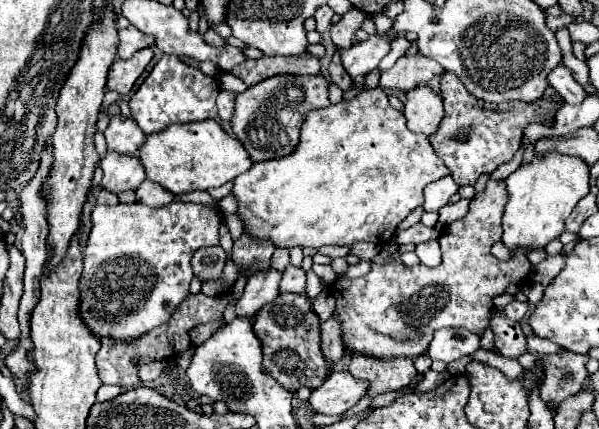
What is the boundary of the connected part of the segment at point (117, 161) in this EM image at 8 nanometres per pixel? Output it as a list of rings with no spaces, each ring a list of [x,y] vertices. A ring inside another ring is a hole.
[[[107,150],[99,166],[103,170],[103,188],[113,194],[123,190],[137,190],[137,186],[145,180],[145,168],[135,154]]]

